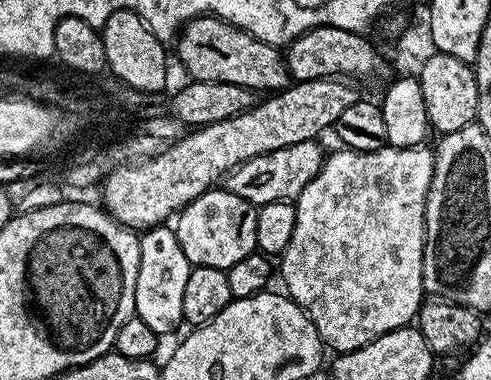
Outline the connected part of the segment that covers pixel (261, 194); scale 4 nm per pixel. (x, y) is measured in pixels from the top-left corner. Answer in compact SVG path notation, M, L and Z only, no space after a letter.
M310 139L297 145L289 145L285 149L277 149L273 153L253 157L240 167L234 167L225 176L225 190L255 204L256 208L282 199L294 201L323 167L325 151L322 151L319 145L316 140Z

